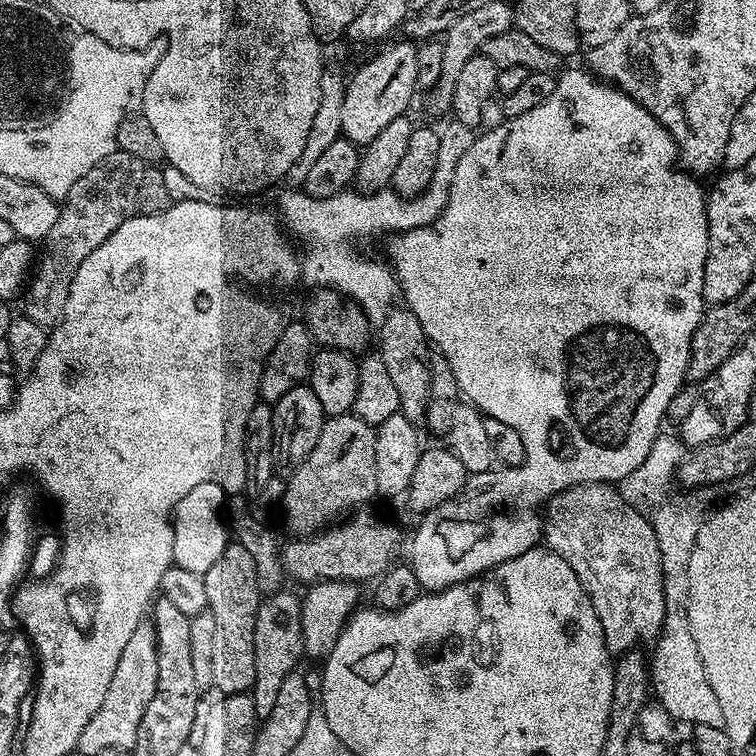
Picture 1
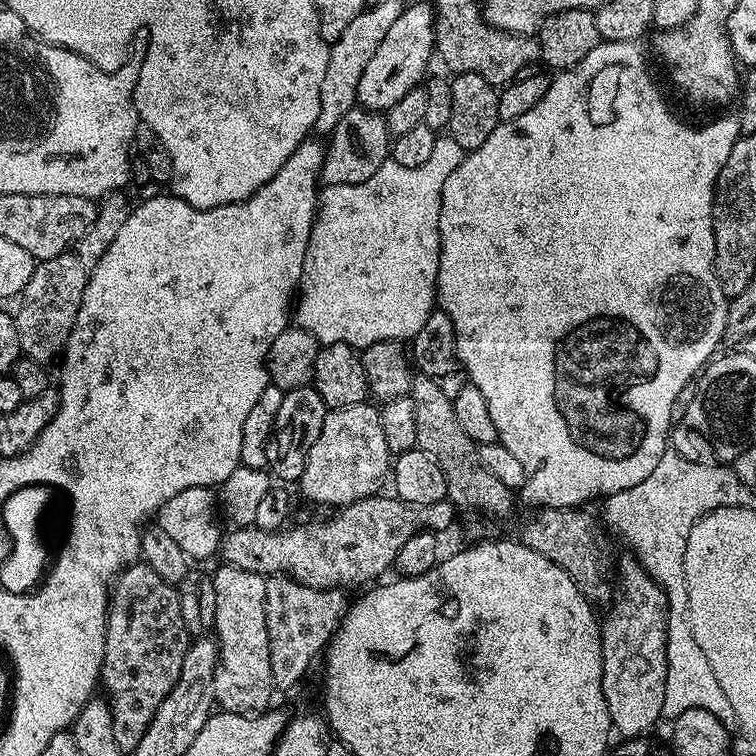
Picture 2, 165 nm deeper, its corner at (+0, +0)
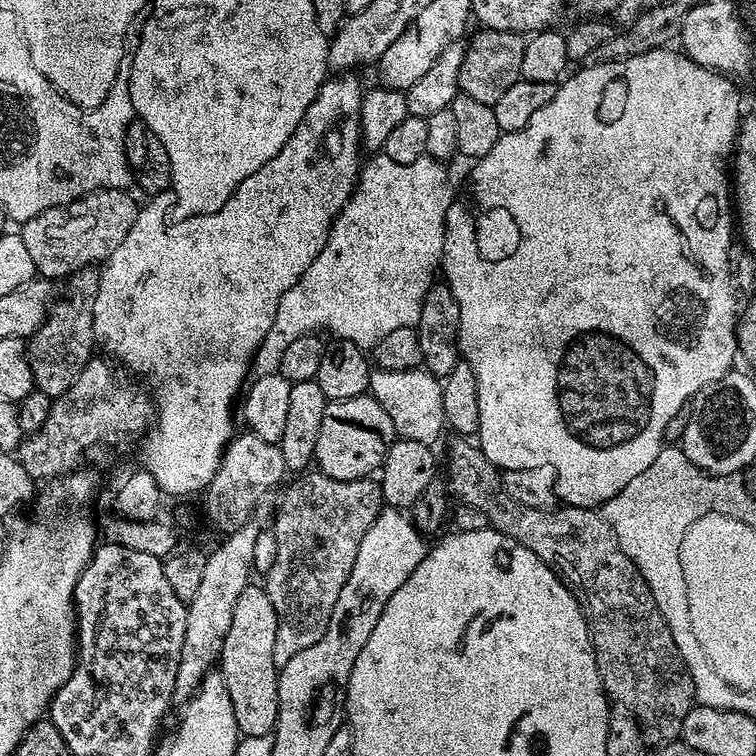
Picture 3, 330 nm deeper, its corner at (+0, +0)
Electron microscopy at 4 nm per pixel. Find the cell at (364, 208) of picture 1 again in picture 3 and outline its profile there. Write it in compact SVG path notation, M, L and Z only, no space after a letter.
M382 154L373 155L371 159L372 161L369 164L367 161L361 167L360 179L356 181L356 188L352 192L352 197L348 199L346 206L337 214L336 221L332 223L332 228L326 238L326 246L322 246L322 254L318 254L318 258L314 258L314 262L310 262L310 270L306 270L306 274L302 274L302 278L298 278L298 282L294 282L294 286L290 286L290 290L286 290L286 294L282 294L282 298L278 302L278 310L274 314L274 326L270 326L268 336L258 346L255 356L252 357L250 372L253 377L279 372L282 354L286 354L286 350L293 342L298 342L298 338L319 333L321 331L319 328L325 328L326 331L333 332L331 335L337 340L349 340L357 344L359 348L371 350L375 348L378 342L382 342L382 338L386 338L386 334L390 334L394 330L402 330L403 328L416 328L419 325L420 315L422 314L422 302L433 284L437 283L438 273L441 271L444 262L446 214L450 210L454 199L452 176L448 173L449 165L434 160L427 154L422 158L418 158L412 164L393 162L391 158L386 158Z

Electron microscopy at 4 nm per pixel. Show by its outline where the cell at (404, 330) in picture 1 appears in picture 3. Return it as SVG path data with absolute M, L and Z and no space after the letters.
M471 439L453 441L448 448L446 475L451 495L457 501L478 506L495 532L514 538L526 550L534 550L570 590L584 611L608 699L613 705L621 704L621 709L635 718L645 741L659 746L677 739L686 714L696 704L694 682L682 654L678 654L678 646L674 646L662 610L658 610L658 602L646 586L646 578L626 558L626 550L618 546L618 538L603 515L590 508L522 506L506 494L501 469L493 466Z

